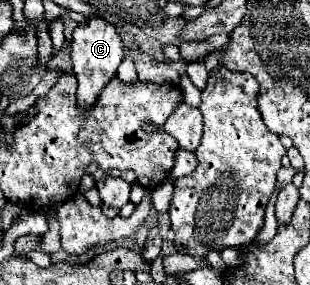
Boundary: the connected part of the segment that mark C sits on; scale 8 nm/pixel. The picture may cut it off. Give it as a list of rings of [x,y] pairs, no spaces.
[[[87,17],[87,23],[81,23],[71,37],[71,59],[73,59],[73,73],[79,81],[77,87],[77,105],[79,109],[87,111],[97,101],[101,89],[109,83],[109,79],[117,73],[119,63],[123,61],[123,41],[113,23],[105,21],[103,17]]]

